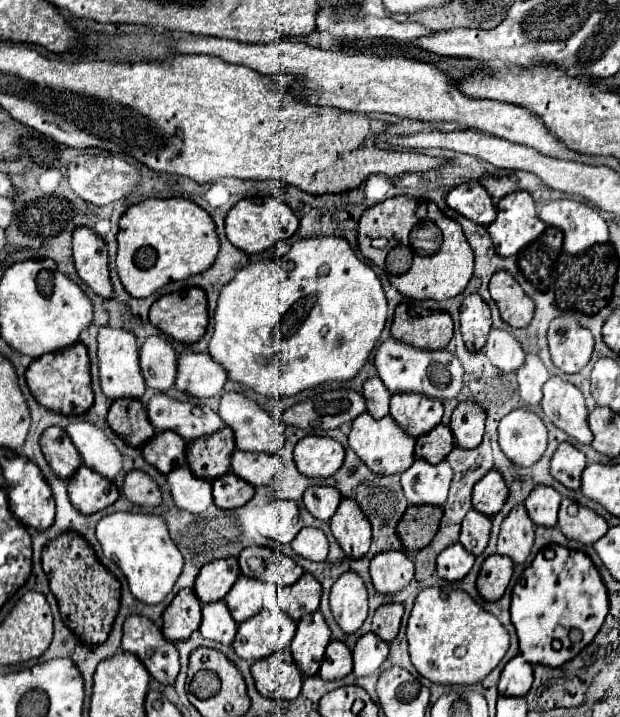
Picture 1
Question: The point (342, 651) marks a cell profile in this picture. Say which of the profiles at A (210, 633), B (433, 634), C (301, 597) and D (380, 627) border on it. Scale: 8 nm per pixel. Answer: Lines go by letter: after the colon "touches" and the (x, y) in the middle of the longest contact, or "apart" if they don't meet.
A: apart
B: apart
C: apart
D: apart

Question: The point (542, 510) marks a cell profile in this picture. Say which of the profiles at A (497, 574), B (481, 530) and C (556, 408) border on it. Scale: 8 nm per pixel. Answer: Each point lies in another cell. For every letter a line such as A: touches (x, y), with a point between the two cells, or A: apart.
A: apart
B: apart
C: apart

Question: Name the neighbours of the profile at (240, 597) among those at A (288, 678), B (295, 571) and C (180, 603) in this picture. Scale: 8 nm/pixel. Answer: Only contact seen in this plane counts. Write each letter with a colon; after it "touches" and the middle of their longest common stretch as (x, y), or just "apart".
A: apart
B: touches (253, 577)
C: apart

